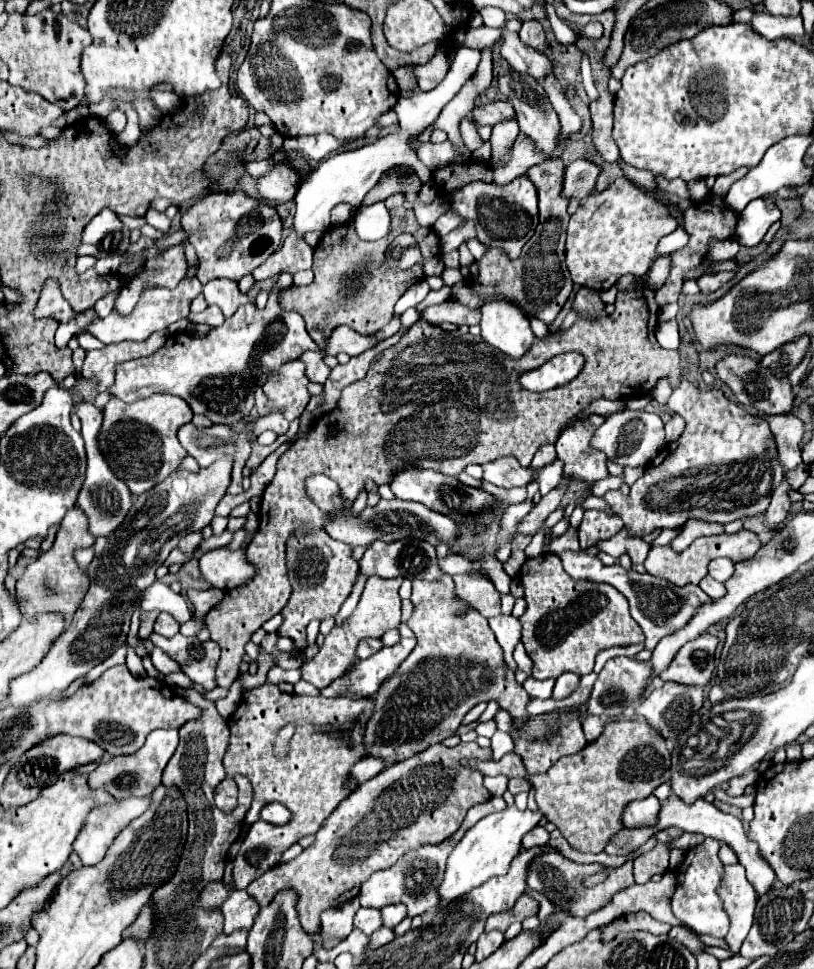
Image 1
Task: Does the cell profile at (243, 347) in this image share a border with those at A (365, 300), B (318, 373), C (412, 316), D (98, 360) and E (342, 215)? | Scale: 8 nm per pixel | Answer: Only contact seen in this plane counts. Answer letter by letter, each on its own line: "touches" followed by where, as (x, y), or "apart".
A: touches (332, 331)
B: touches (312, 350)
C: touches (399, 322)
D: touches (134, 359)
E: apart

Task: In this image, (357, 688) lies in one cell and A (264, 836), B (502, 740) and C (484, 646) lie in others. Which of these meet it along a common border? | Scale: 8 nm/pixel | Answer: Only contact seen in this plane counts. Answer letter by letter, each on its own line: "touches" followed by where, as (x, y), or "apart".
A: touches (356, 698)
B: apart
C: touches (395, 668)

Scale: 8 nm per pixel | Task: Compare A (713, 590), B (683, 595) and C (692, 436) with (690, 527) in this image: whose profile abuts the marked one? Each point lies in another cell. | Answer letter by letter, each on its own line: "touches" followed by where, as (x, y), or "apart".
A: apart
B: apart
C: touches (703, 519)

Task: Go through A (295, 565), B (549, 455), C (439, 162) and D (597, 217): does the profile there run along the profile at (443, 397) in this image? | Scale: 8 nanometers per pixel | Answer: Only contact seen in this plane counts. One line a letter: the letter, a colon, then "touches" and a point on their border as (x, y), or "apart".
A: touches (286, 560)
B: touches (539, 450)
C: apart
D: touches (591, 289)

